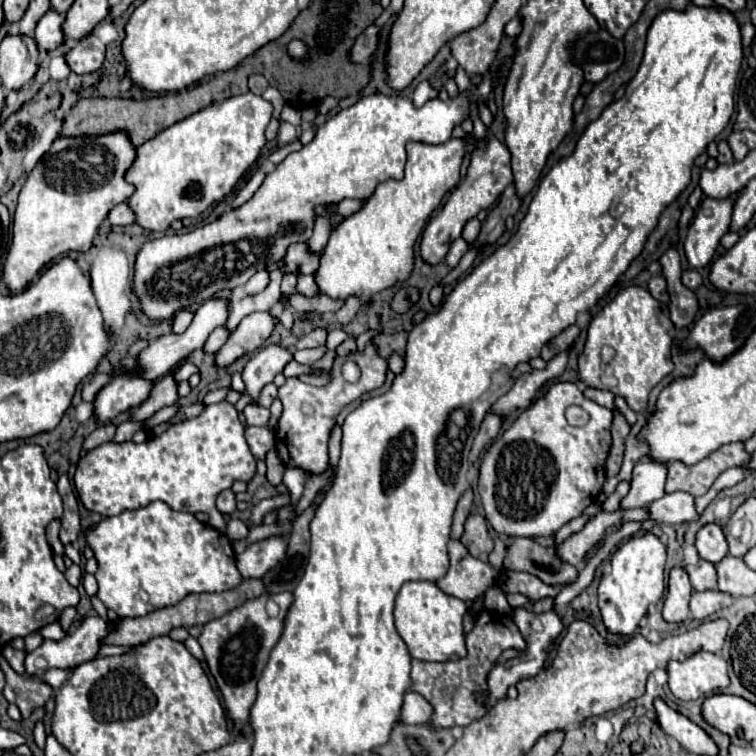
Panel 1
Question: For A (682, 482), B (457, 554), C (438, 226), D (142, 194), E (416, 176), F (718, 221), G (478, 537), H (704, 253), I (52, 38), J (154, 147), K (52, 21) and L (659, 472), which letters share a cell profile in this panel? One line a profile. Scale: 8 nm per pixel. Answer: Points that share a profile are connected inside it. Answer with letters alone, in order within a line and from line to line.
A
B
C
D J
E
F H
G
I K
L

